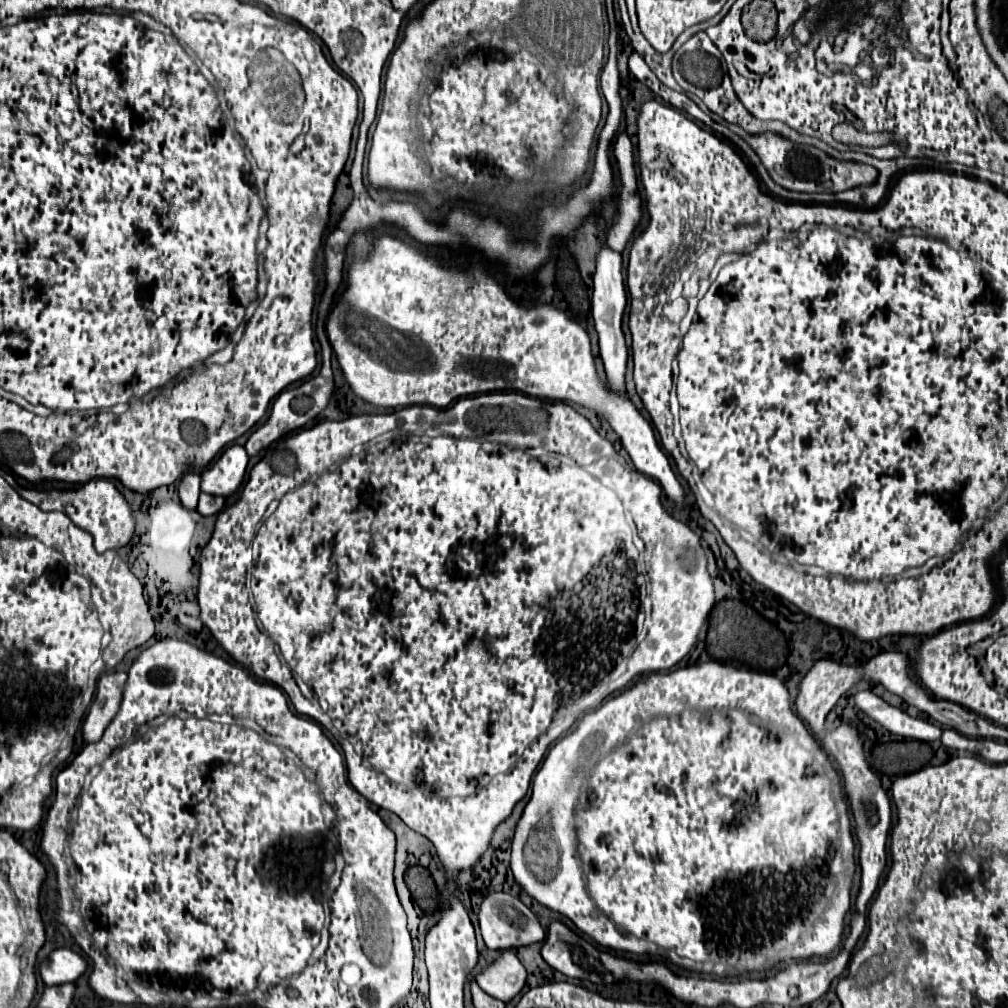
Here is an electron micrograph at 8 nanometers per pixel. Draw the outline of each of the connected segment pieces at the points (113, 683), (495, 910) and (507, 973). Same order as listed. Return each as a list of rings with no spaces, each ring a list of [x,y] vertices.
[[[125,672],[104,673],[98,681],[98,693],[94,703],[88,709],[88,715],[82,723],[82,741],[84,745],[100,741],[104,729],[116,715],[122,699],[122,685],[128,675]]]
[[[490,891],[478,911],[478,923],[480,923],[480,931],[484,937],[484,943],[488,949],[508,949],[508,947],[522,947],[522,945],[530,945],[536,941],[544,939],[544,929],[538,923],[536,915],[518,899],[512,897],[508,893],[498,893],[498,891]]]
[[[502,951],[486,969],[476,975],[476,983],[492,997],[510,1001],[526,983],[526,969],[512,951]]]

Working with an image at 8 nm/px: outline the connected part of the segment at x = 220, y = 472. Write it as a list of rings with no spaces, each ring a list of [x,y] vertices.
[[[230,445],[224,453],[202,471],[202,491],[210,495],[232,495],[240,487],[240,475],[246,473],[248,453],[242,445]]]

